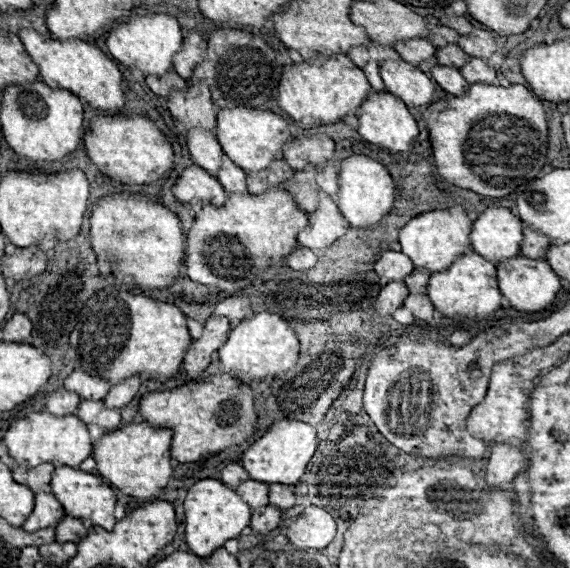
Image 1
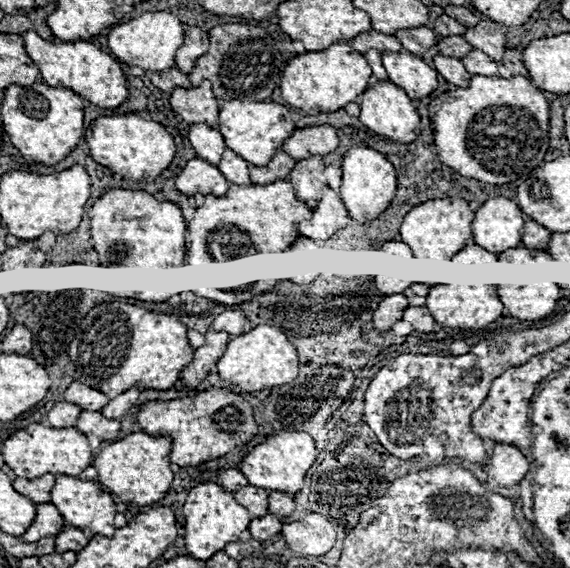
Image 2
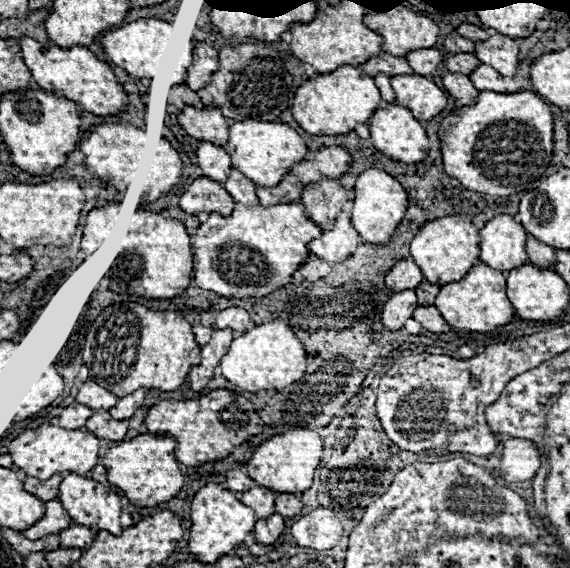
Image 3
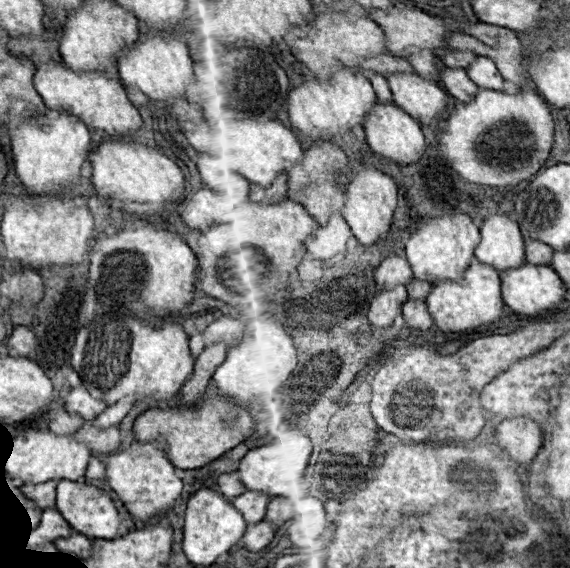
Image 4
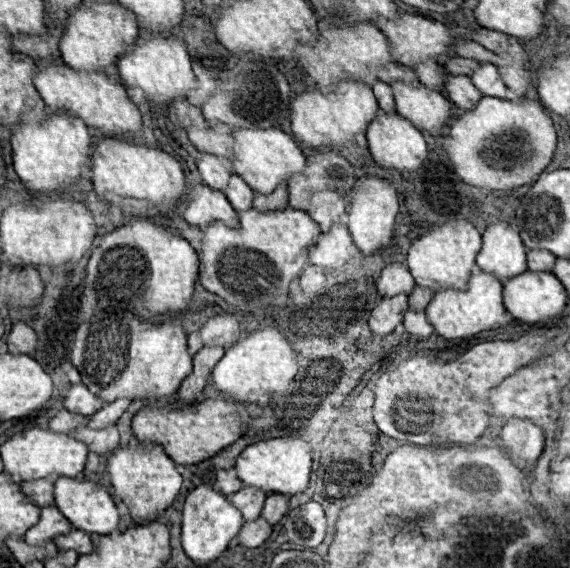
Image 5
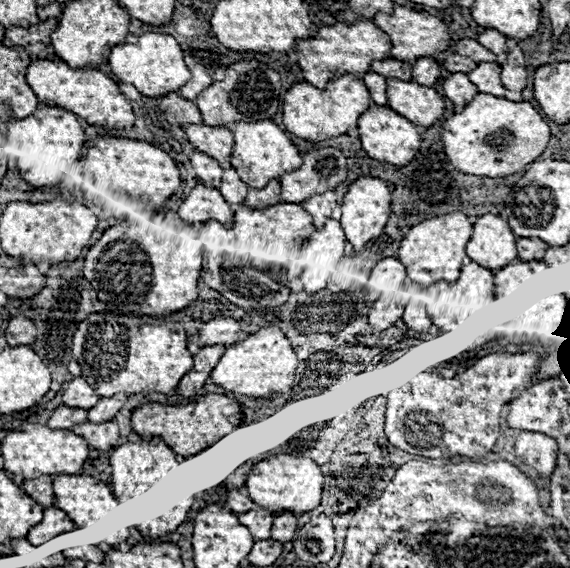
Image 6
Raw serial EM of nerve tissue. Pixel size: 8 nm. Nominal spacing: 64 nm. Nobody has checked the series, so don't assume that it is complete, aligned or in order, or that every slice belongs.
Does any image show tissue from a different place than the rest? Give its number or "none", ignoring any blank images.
none

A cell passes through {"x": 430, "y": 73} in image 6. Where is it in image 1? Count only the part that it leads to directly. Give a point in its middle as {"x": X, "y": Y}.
{"x": 414, "y": 50}

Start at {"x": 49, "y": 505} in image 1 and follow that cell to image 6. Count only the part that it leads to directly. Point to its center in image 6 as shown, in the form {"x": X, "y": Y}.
{"x": 55, "y": 524}

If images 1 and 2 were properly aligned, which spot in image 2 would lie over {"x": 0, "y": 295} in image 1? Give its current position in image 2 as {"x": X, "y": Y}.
{"x": 0, "y": 305}

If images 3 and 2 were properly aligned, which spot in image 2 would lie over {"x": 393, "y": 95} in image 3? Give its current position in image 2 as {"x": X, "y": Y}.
{"x": 387, "y": 77}

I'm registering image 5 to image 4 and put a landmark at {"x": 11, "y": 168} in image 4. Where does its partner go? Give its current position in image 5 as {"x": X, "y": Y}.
{"x": 10, "y": 163}

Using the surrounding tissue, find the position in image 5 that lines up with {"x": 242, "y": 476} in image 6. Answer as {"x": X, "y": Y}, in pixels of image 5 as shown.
{"x": 230, "y": 460}

